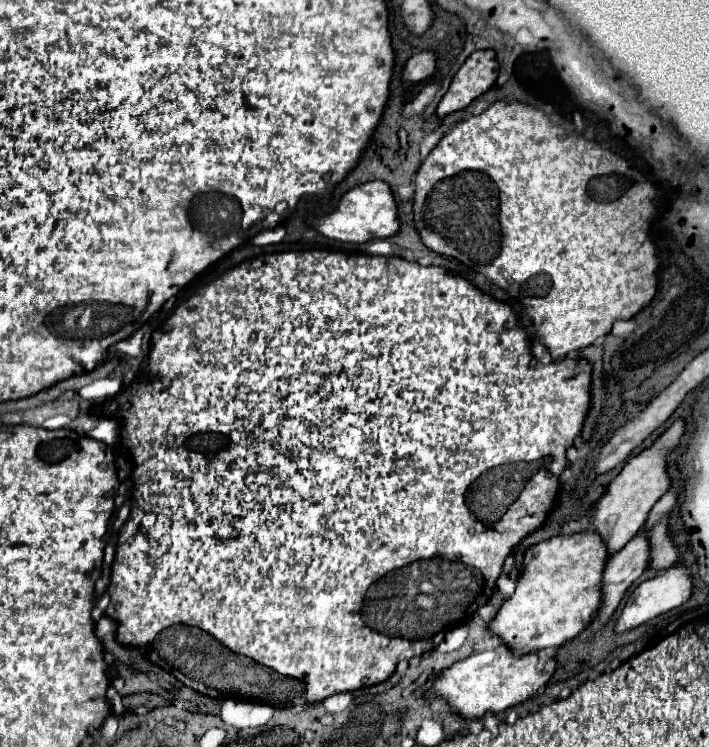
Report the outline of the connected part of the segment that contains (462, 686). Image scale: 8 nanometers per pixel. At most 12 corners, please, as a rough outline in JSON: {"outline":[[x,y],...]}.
{"outline":[[506,644],[442,670],[430,696],[464,718],[504,712],[554,674]]}

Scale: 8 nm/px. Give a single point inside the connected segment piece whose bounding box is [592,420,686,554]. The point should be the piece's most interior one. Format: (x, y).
(621, 512)

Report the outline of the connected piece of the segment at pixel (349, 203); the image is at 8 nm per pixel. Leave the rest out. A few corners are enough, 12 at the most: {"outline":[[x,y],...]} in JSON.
{"outline":[[382,180],[348,190],[310,224],[338,242],[400,232],[398,204]]}

